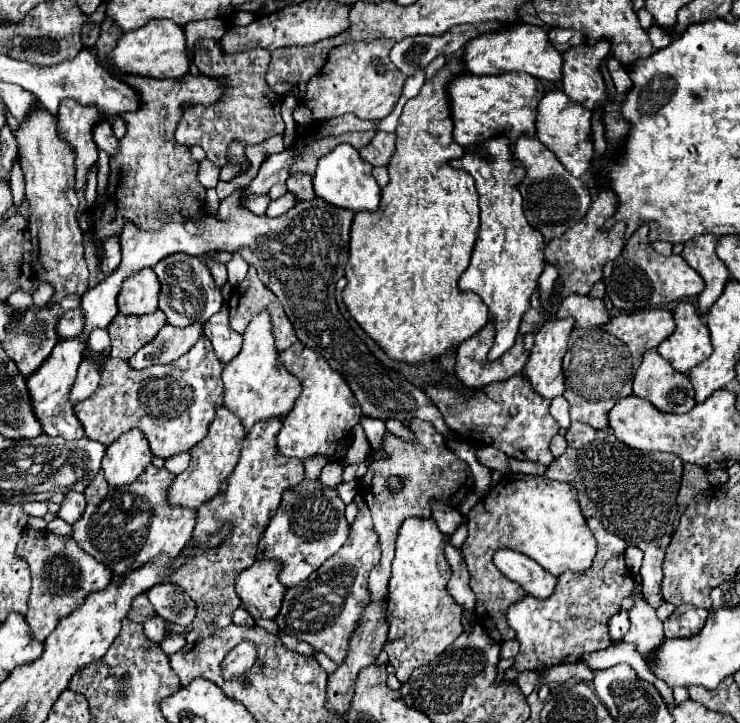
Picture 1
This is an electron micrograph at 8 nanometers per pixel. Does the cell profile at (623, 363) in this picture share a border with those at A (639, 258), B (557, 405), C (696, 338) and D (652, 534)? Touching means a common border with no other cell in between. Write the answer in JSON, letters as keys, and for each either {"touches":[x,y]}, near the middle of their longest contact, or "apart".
{"A":{"touches":[645,308]},"B":{"touches":[569,407]},"C":{"touches":[674,329]},"D":{"touches":[590,424]}}

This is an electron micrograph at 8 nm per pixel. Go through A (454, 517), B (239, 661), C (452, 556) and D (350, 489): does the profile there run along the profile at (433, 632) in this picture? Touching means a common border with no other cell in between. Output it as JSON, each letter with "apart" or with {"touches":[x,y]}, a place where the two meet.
{"A":{"touches":[438,527]},"B":"apart","C":{"touches":[449,577]},"D":"apart"}

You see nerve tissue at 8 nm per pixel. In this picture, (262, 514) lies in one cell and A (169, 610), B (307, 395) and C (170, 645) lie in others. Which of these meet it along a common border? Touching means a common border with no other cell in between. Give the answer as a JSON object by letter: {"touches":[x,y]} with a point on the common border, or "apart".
{"A":{"touches":[190,596]},"B":{"touches":[277,444]},"C":{"touches":[183,635]}}

